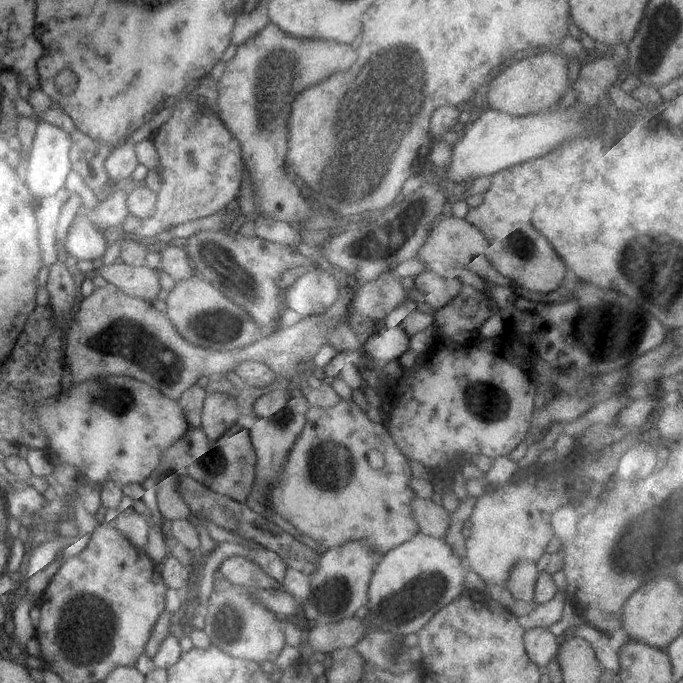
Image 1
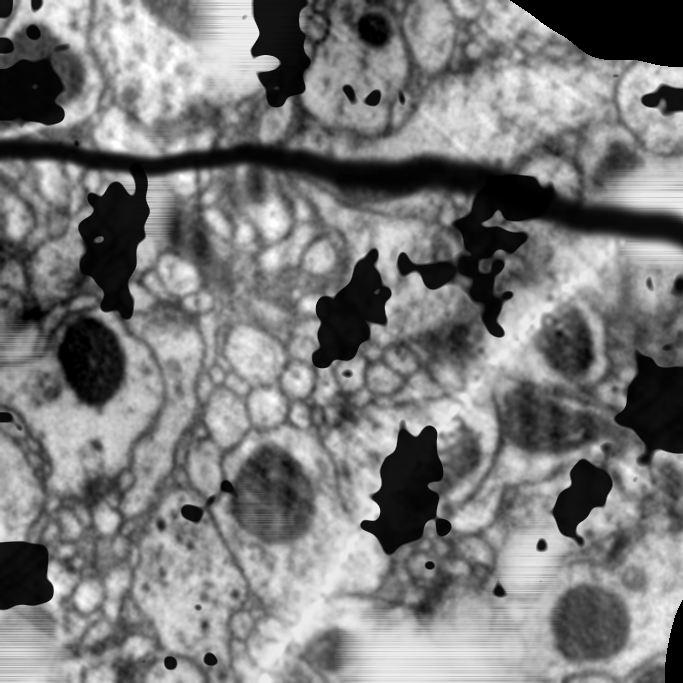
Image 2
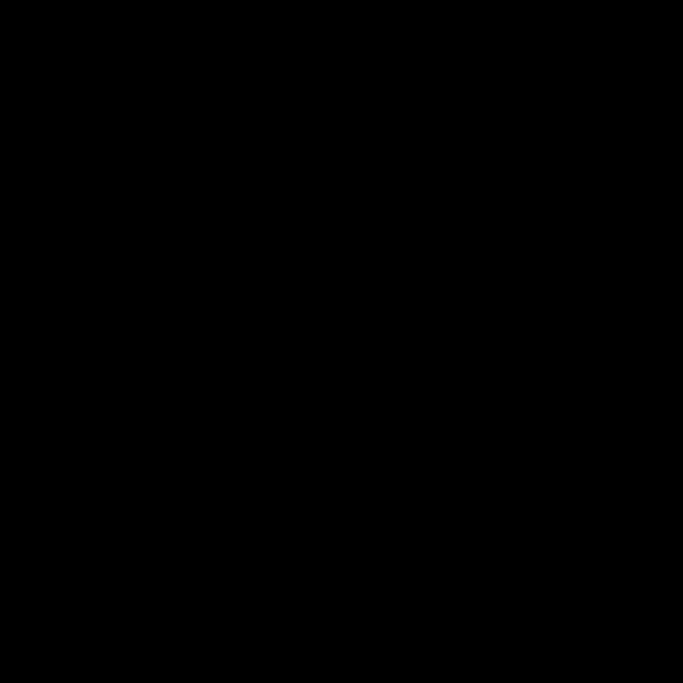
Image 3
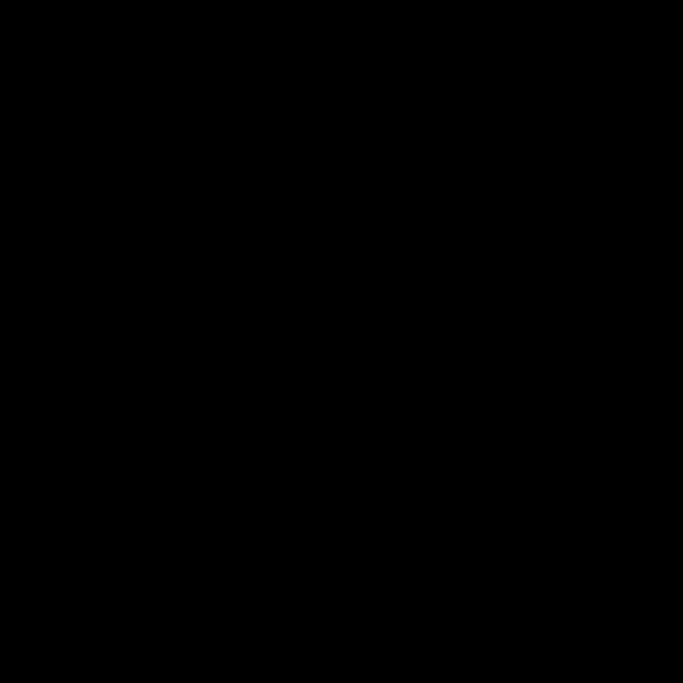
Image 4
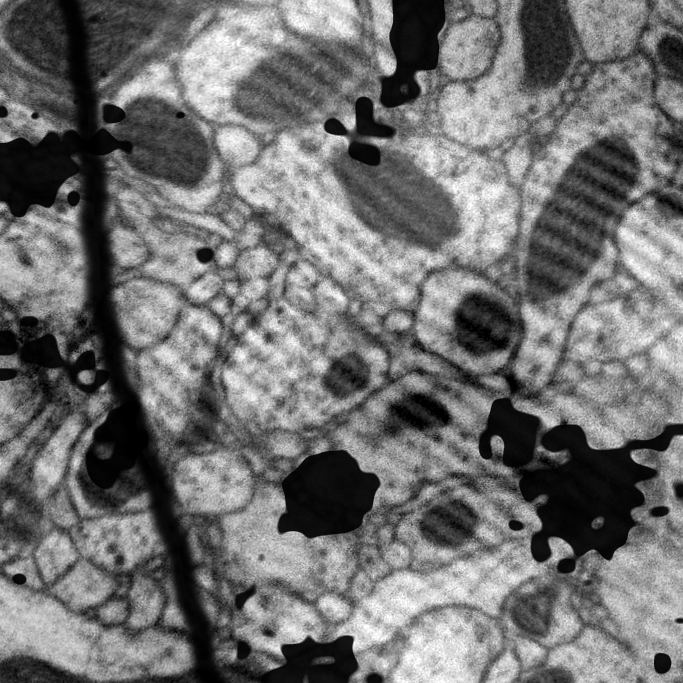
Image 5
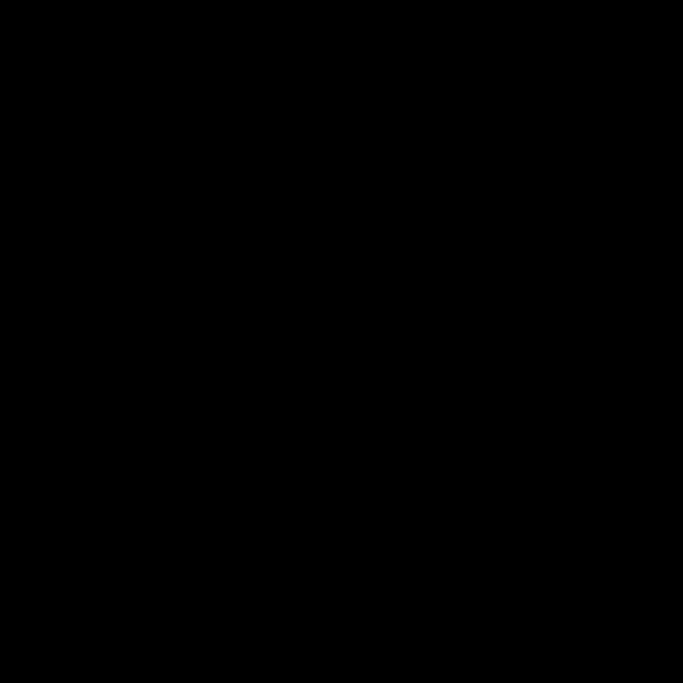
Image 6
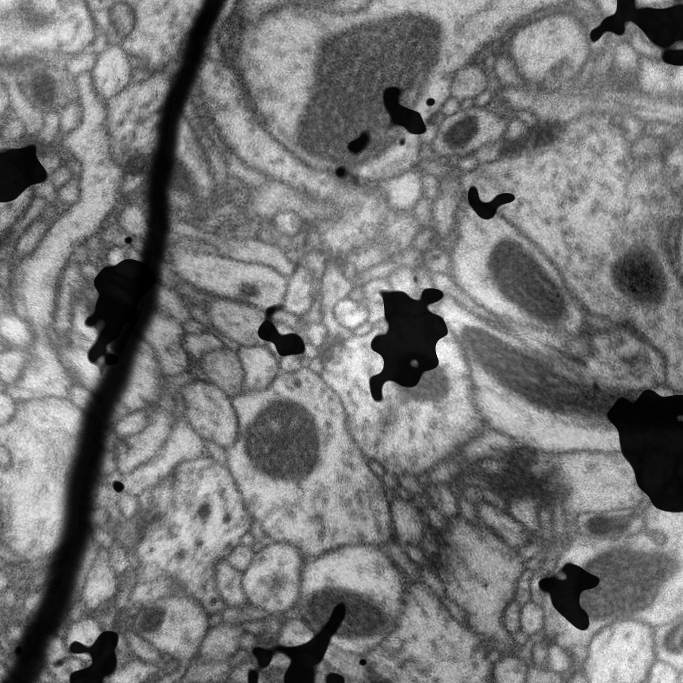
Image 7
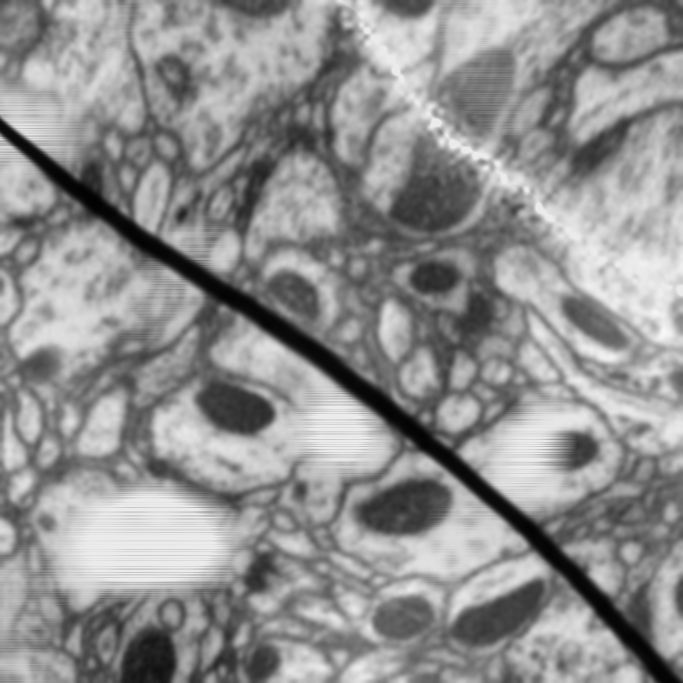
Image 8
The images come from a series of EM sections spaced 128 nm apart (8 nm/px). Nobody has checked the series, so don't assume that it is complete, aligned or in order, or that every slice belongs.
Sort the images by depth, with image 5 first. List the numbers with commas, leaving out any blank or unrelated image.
5, 2, 7, 8, 1

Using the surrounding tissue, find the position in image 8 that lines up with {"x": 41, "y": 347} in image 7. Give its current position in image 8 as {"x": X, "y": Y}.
{"x": 106, "y": 418}

